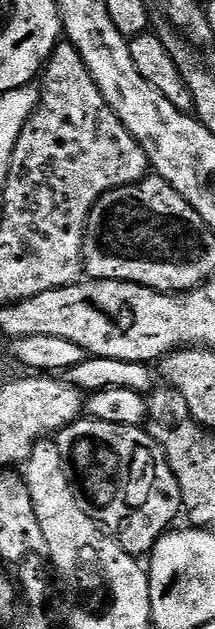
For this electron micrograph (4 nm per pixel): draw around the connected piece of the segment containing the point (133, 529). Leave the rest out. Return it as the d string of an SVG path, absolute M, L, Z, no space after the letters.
M77 419L55 434L54 440L62 451L62 459L66 459L73 482L78 486L80 505L86 511L86 515L90 515L101 529L115 537L122 551L137 559L143 558L143 553L144 556L151 554L158 539L177 524L176 516L181 516L184 504L178 479L162 447L150 436L147 428Z

